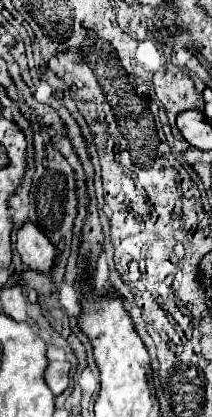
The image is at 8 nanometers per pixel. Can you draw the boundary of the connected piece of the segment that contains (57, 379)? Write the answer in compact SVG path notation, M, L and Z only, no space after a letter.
M51 361L47 365L45 383L55 395L61 395L67 389L67 385L69 385L69 369L71 369L71 365L67 361Z

